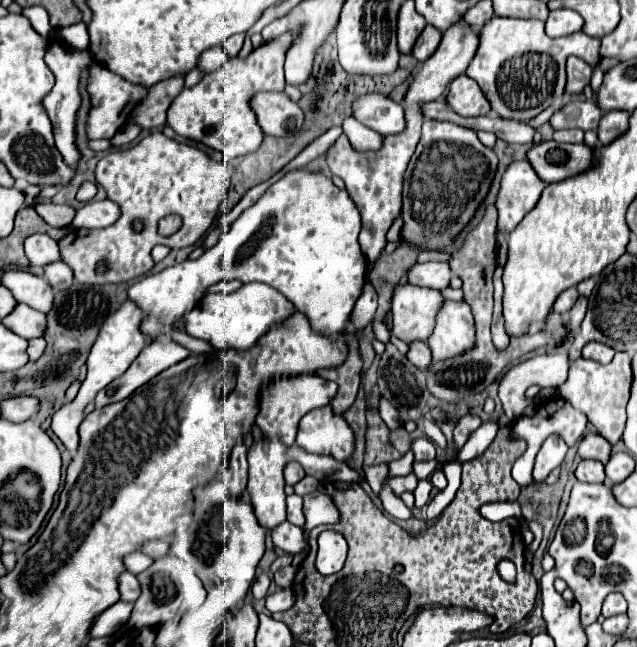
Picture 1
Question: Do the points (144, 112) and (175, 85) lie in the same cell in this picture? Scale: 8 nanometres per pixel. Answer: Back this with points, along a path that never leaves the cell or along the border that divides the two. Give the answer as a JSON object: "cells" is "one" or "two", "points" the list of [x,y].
{"cells":"one","points":[[157,93]]}

